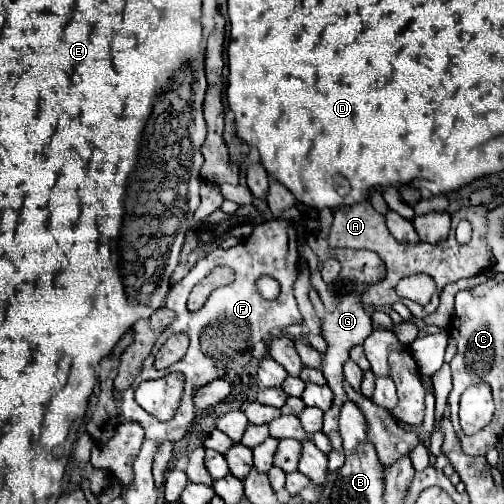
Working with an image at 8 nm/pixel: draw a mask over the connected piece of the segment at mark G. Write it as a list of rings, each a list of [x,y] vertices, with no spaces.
[[[339,250],[335,254],[335,258],[341,262],[341,272],[337,276],[335,282],[327,284],[323,282],[321,278],[321,272],[319,270],[313,270],[311,272],[311,284],[313,288],[319,292],[323,304],[325,304],[325,320],[321,324],[321,330],[323,330],[323,338],[325,342],[329,344],[327,352],[325,352],[325,368],[323,368],[323,376],[327,378],[327,384],[329,388],[333,390],[335,398],[333,398],[333,406],[325,412],[325,422],[323,422],[323,432],[331,438],[331,440],[341,440],[339,434],[337,434],[337,410],[341,408],[341,402],[345,400],[345,390],[343,390],[343,364],[345,360],[349,360],[349,350],[355,346],[355,344],[363,344],[365,338],[373,332],[373,320],[371,320],[371,308],[367,310],[361,302],[361,296],[363,292],[381,282],[387,274],[387,268],[383,264],[383,260],[371,252],[371,250]]]

